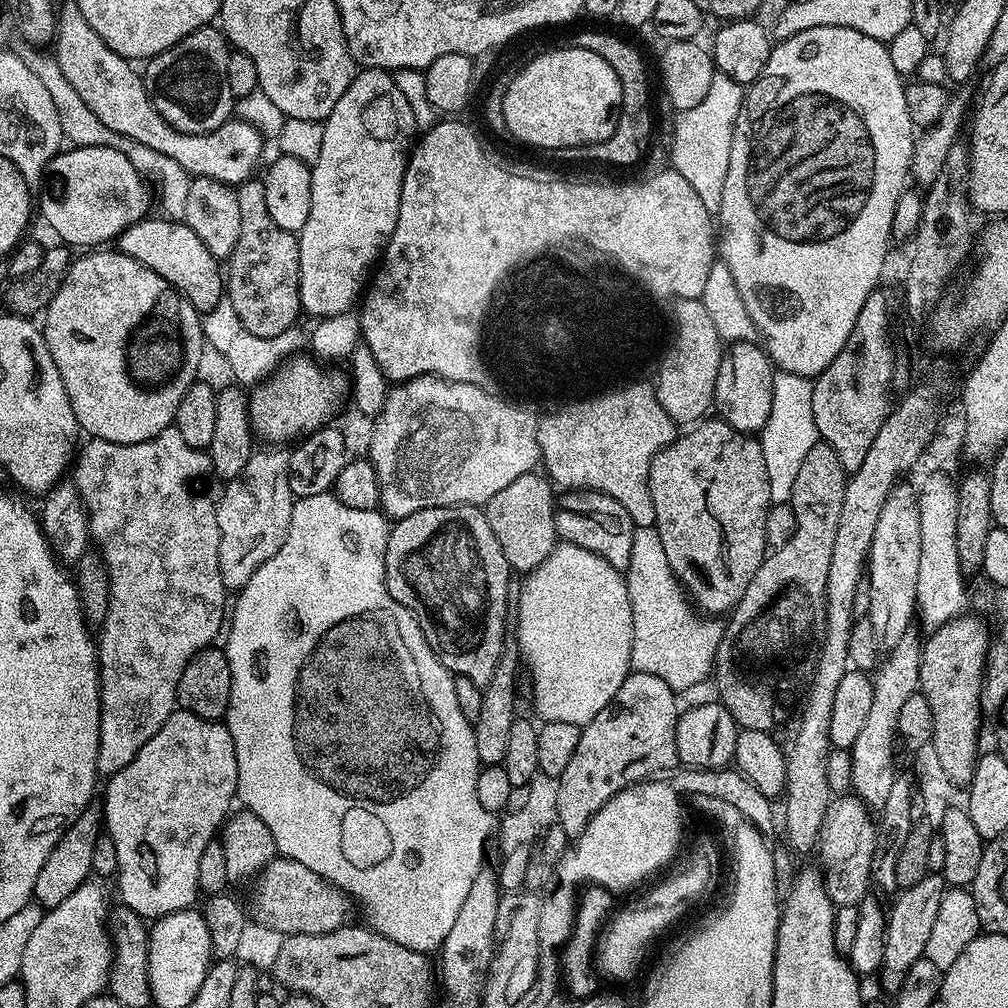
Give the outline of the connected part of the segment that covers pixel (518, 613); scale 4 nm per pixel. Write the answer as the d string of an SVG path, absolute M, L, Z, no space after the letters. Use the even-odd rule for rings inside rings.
M557 543L556 549L540 563L533 572L527 573L523 577L524 585L520 588L520 601L514 604L514 628L516 633L514 639L520 645L520 655L523 663L528 664L532 671L532 680L536 683L536 712L541 716L541 721L548 722L570 722L581 726L589 724L598 714L598 710L605 708L618 694L618 686L628 677L632 668L632 643L634 642L634 618L632 617L632 607L628 601L627 579L616 568L610 566L600 557L599 551L591 552L588 548L583 548L580 544Z

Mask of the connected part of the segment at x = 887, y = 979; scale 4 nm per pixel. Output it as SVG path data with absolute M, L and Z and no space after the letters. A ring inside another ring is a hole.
M929 874L918 882L918 886L901 891L895 897L892 908L887 909L884 926L884 953L882 966L878 973L881 989L885 993L899 992L910 966L918 962L926 950L926 942L930 938L930 926L934 926L934 918L938 918L938 906L942 906L942 894L946 891L943 875Z

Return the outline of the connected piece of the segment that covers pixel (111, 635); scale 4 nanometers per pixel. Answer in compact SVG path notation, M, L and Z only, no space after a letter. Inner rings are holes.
M174 426L146 442L138 442L137 444L115 444L95 438L89 439L87 442L89 444L81 452L79 449L74 460L74 472L76 468L74 483L88 513L88 535L91 543L98 549L108 567L110 606L106 610L106 618L103 624L99 625L98 628L100 737L98 738L96 770L97 773L109 777L118 770L122 770L122 766L127 766L134 758L134 754L138 754L138 750L142 750L142 746L146 746L146 742L150 742L150 738L154 734L158 734L158 730L162 730L166 718L170 718L170 714L177 711L176 691L178 690L178 682L182 678L182 670L186 670L190 658L194 658L196 652L209 647L215 641L212 639L219 632L221 635L222 629L225 627L226 604L224 608L224 595L226 595L226 589L222 582L222 574L218 570L218 546L220 545L220 531L216 517L218 500L214 492L212 496L214 473L209 453L187 444L182 438L182 434L178 434L178 430Z

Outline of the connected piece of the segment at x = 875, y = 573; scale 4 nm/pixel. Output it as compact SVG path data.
M905 482L897 483L878 514L878 526L874 526L874 542L868 551L866 575L870 582L870 608L866 619L874 626L876 639L881 649L891 650L909 632L911 622L917 615L916 595L918 594L918 558L922 558L922 518L918 514L918 492Z

